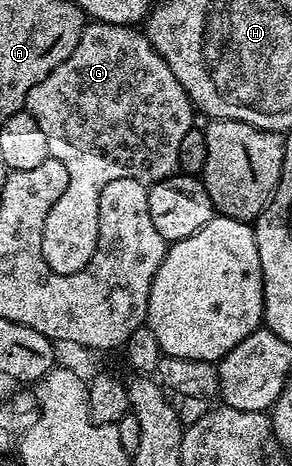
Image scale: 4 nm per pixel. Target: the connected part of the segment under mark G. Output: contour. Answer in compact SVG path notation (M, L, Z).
M88 22L82 38L78 38L78 46L74 46L74 54L26 94L24 108L43 131L49 157L62 162L68 175L66 194L50 206L46 226L42 226L42 258L46 258L46 266L54 274L78 274L88 265L84 252L86 240L78 228L95 227L102 190L118 178L134 178L149 185L173 175L177 171L178 146L194 126L194 105L178 78L174 78L174 70L152 49L139 27Z

